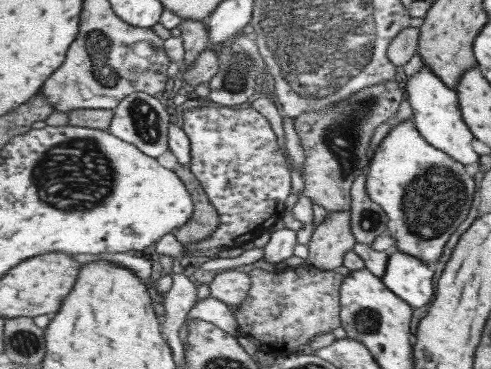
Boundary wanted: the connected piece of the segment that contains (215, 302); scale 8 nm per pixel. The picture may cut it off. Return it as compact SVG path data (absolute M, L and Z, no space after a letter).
M212 295L192 307L192 311L186 315L186 321L194 318L209 321L210 324L220 327L232 336L240 335L238 320L230 307Z

